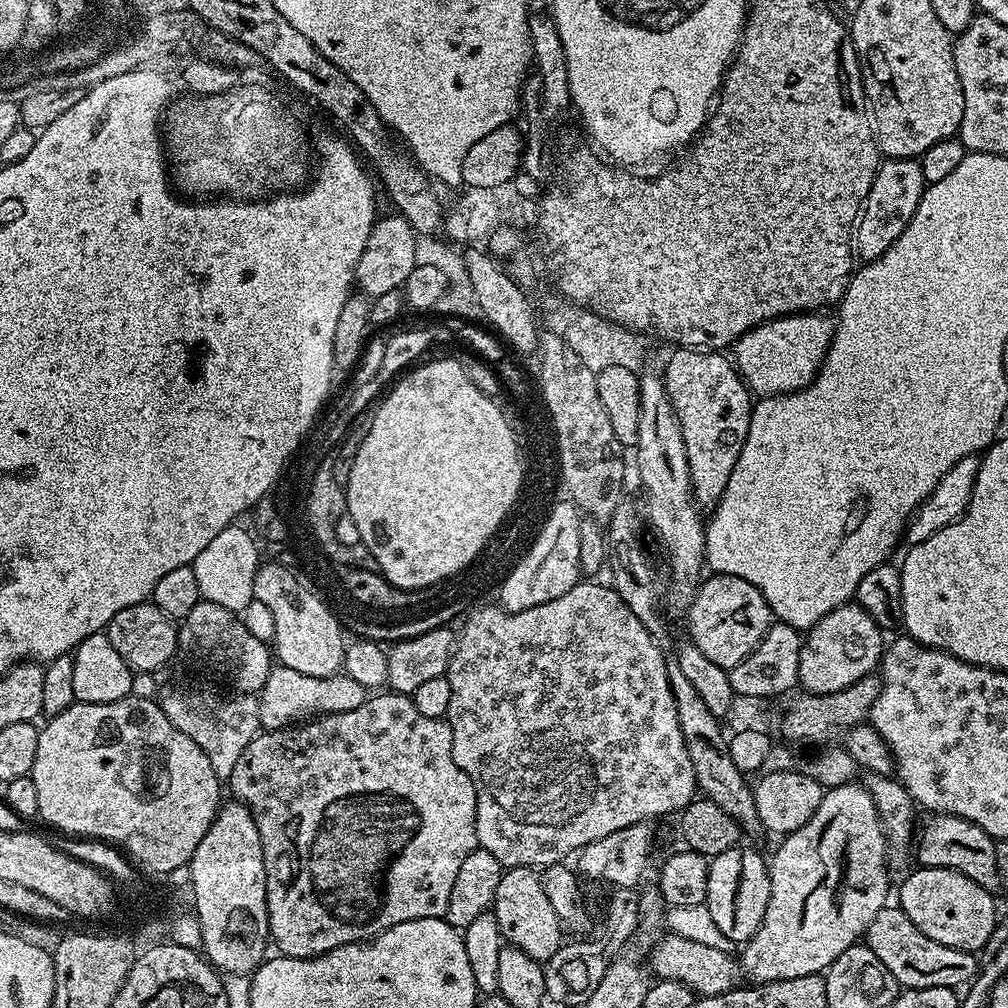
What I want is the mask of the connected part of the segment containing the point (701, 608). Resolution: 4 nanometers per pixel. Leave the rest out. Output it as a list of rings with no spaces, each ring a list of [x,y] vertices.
[[[712,574],[701,583],[691,607],[686,610],[690,637],[694,646],[702,650],[714,666],[731,669],[738,666],[756,649],[758,642],[770,630],[774,617],[766,598],[746,578],[734,578],[730,574]]]

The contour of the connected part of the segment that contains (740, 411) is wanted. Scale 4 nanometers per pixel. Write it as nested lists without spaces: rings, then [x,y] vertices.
[[[677,347],[673,352],[676,353],[669,358],[662,375],[664,388],[682,426],[692,495],[696,497],[697,505],[714,506],[722,498],[730,474],[734,474],[738,454],[742,454],[754,400],[736,364],[719,351]]]

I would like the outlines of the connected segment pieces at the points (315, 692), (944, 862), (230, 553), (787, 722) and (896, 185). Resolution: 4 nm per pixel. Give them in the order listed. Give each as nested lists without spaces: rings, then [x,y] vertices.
[[[276,666],[271,669],[265,684],[258,691],[258,699],[260,701],[260,727],[273,732],[279,728],[291,728],[305,723],[309,718],[354,710],[362,706],[362,702],[366,699],[366,689],[358,682],[354,682],[354,678],[343,674],[314,678],[306,674],[298,674],[298,670]]]
[[[932,814],[924,825],[919,825],[915,837],[916,864],[925,868],[949,868],[958,874],[966,874],[970,882],[978,882],[987,892],[995,893],[1001,887],[998,878],[998,866],[994,862],[996,841],[982,826],[974,826],[974,822],[966,822],[966,818]]]
[[[240,527],[222,530],[222,534],[215,536],[190,566],[194,570],[194,578],[198,578],[201,597],[237,614],[243,613],[243,608],[253,607],[256,599],[254,578],[262,563],[255,538]]]
[[[871,674],[854,682],[853,685],[846,686],[846,690],[838,690],[834,694],[793,695],[791,697],[793,700],[785,706],[784,713],[780,716],[780,732],[785,736],[781,737],[796,746],[801,746],[800,744],[824,746],[835,741],[832,740],[835,736],[836,739],[843,737],[844,733],[855,724],[865,723],[869,719],[874,702],[880,693],[880,686],[879,679]]]
[[[881,159],[880,169],[876,171],[868,198],[854,225],[854,252],[859,259],[861,256],[861,261],[877,260],[894,246],[898,234],[902,234],[910,218],[914,218],[914,210],[918,210],[918,202],[922,202],[925,187],[919,159]]]

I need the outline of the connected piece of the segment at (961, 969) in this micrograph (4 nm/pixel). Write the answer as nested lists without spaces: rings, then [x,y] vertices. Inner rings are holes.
[[[886,906],[870,922],[867,932],[862,937],[863,943],[874,950],[878,962],[894,974],[897,985],[901,989],[925,988],[926,986],[946,986],[959,989],[960,984],[967,985],[977,975],[977,957],[961,948],[942,946],[942,942],[934,942],[934,938],[926,938],[914,922],[898,906]]]

